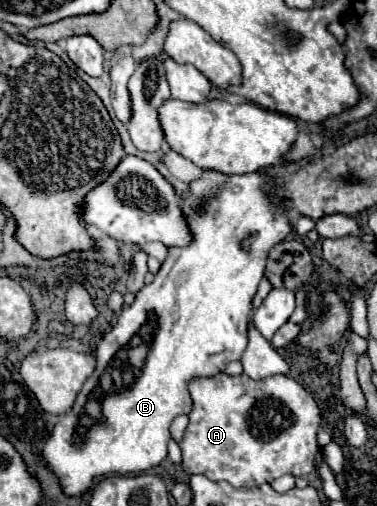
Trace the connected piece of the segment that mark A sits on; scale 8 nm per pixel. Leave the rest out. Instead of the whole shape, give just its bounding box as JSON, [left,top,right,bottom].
[179,372,321,488]

